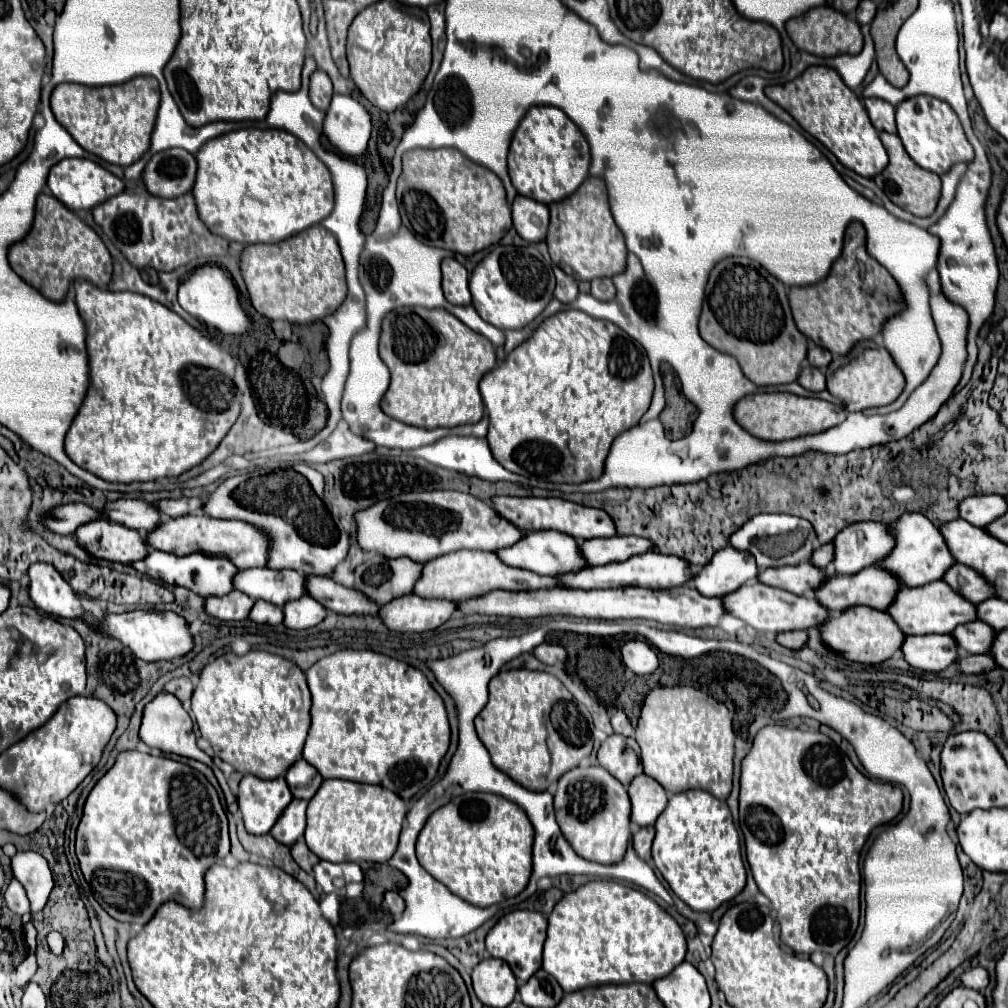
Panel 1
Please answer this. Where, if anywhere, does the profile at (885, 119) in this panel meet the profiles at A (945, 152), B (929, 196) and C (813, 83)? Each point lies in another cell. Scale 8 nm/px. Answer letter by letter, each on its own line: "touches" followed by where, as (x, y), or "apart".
A: touches (894, 120)
B: touches (886, 131)
C: touches (868, 115)

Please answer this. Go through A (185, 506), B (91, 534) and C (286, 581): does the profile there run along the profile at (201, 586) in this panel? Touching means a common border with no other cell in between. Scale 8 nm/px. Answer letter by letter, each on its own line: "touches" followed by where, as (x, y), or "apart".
A: apart
B: touches (142, 558)
C: touches (232, 578)

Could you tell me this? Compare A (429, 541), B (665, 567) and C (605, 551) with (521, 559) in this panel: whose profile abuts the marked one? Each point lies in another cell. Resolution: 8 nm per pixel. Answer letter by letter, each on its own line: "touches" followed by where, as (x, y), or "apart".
A: touches (512, 544)
B: touches (570, 570)
C: touches (581, 553)

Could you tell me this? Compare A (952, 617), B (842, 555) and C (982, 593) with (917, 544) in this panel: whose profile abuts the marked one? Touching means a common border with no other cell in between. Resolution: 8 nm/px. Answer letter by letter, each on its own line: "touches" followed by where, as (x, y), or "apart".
A: touches (922, 584)
B: touches (892, 546)
C: touches (947, 568)

